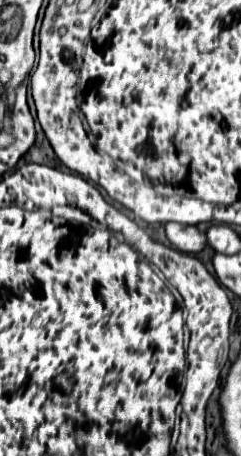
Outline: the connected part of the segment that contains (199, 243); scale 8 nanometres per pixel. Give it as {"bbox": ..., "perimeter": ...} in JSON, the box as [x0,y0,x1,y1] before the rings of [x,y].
{"bbox":[165,223,205,253],"perimeter":[[[167,223],[165,225],[167,239],[173,247],[185,253],[197,253],[205,247],[205,235],[193,227],[193,225],[181,225],[181,223]]]}

